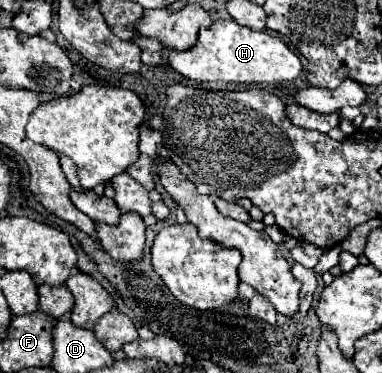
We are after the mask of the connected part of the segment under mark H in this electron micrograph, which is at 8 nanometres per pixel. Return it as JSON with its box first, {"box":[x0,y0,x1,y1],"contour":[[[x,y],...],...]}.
{"box":[168,20,302,84],"contour":[[[216,20],[210,28],[200,28],[196,44],[184,52],[170,52],[168,64],[172,66],[174,72],[196,82],[222,80],[222,82],[238,82],[238,84],[280,84],[280,82],[292,82],[302,72],[300,58],[286,46],[282,38],[268,32],[254,32],[250,28],[236,24],[234,20]]]}

